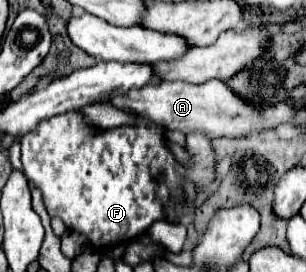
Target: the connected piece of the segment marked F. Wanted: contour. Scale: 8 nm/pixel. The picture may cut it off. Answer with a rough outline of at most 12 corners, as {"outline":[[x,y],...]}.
{"outline":[[78,111],[22,137],[48,215],[96,249],[164,219],[162,127]]}

